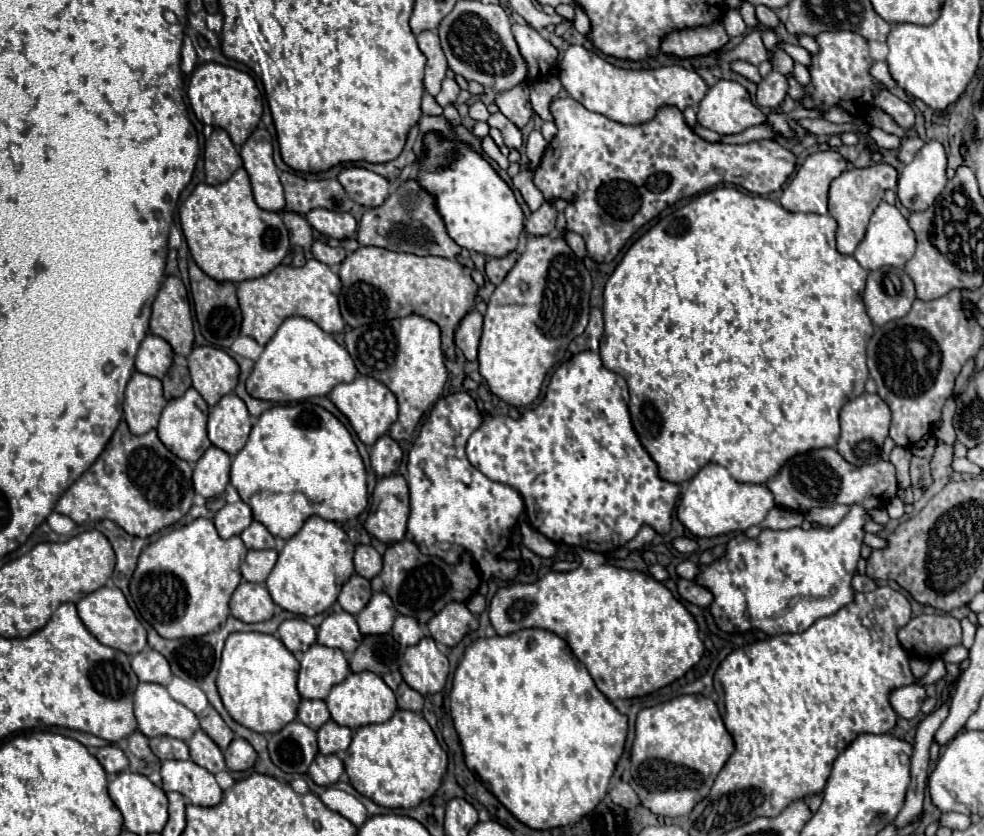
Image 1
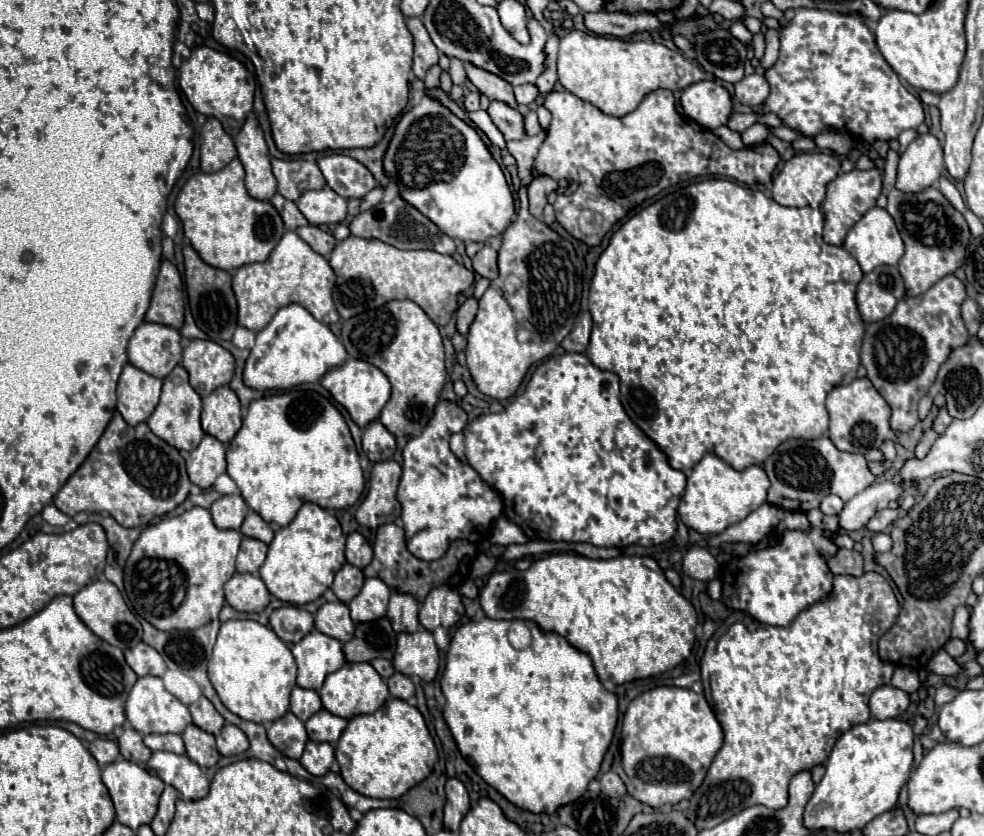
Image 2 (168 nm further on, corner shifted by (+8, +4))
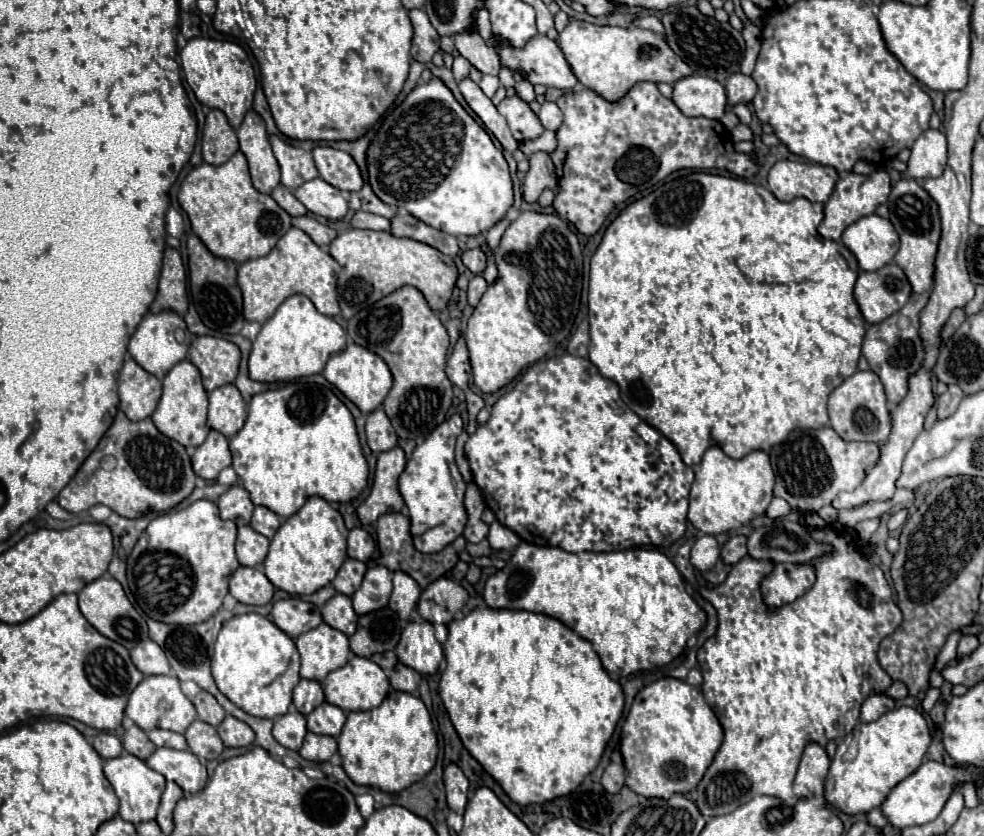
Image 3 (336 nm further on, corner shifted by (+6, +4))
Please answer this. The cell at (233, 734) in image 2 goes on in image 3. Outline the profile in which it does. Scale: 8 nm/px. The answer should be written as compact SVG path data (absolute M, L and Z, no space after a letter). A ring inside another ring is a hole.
M225 716L225 720L217 726L217 734L221 736L223 744L229 748L251 746L255 740L255 732L235 716Z

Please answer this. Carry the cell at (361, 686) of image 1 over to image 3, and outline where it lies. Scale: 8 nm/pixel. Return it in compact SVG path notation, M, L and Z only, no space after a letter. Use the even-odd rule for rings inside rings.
M353 656L345 666L329 672L329 676L321 682L321 686L325 692L325 700L333 706L339 706L343 712L377 708L377 704L381 704L381 700L387 696L391 688L385 672L373 660L361 656Z

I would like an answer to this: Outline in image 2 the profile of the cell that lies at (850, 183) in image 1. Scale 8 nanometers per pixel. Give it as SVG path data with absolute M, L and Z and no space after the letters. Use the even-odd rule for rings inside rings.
M851 170L851 172L841 172L831 184L827 184L827 194L821 204L821 210L825 214L825 228L823 228L823 240L833 246L843 246L843 240L847 232L855 226L855 222L875 206L877 196L881 194L883 188L883 176L881 170Z

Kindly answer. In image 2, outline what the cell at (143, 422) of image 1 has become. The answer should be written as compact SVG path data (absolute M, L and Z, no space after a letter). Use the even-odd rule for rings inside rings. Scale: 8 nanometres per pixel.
M125 364L117 382L117 410L131 426L145 422L155 410L161 394L161 380Z

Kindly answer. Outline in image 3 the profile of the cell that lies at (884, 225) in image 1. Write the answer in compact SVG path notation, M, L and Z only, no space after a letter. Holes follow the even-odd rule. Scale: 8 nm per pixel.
M877 214L853 222L841 236L841 242L853 252L861 270L879 270L893 260L899 248L899 236L887 218Z

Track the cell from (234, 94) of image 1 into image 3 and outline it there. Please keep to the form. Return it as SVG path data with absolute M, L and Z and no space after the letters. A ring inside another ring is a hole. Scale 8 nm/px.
M193 38L181 50L181 66L185 72L185 80L195 92L197 100L209 108L221 108L229 124L237 130L243 122L243 116L253 106L253 92L257 86L255 70L247 52L235 42Z

